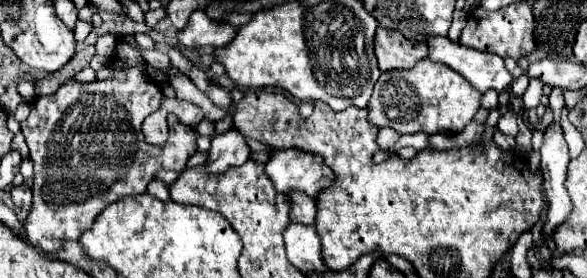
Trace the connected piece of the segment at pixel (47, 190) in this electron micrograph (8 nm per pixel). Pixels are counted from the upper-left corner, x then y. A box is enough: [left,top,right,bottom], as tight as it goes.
[21,41,197,253]

